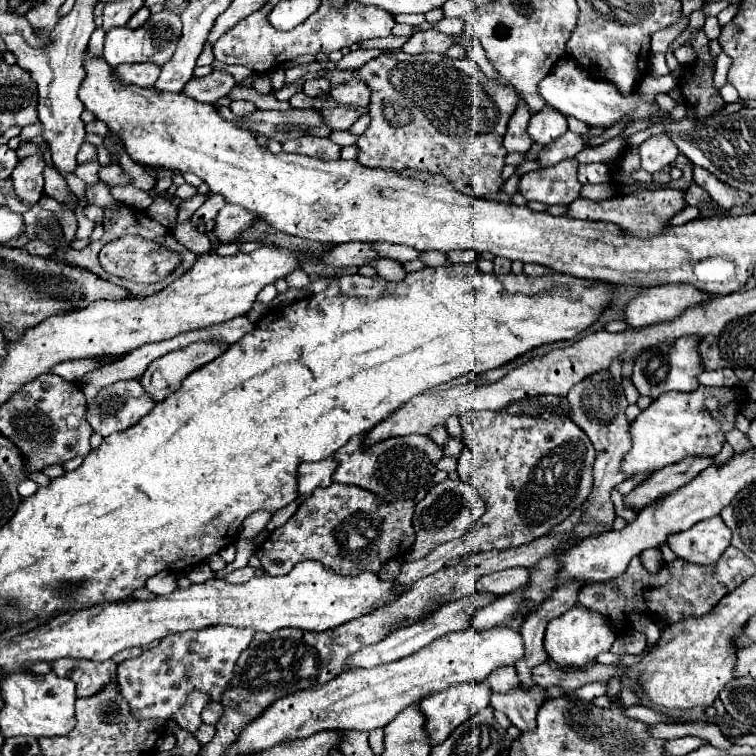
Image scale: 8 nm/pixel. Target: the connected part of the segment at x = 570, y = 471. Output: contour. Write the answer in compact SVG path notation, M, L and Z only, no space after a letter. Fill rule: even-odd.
M542 409L538 415L510 415L506 411L470 411L460 417L464 429L464 445L474 453L474 473L470 483L480 493L486 503L486 513L464 533L460 539L440 545L428 557L402 565L402 575L406 575L406 585L414 585L418 579L436 573L444 567L448 559L472 555L478 551L492 549L512 549L530 543L536 537L546 535L552 527L560 525L570 513L588 499L592 491L592 465L594 465L594 447L588 441L588 435L566 415L548 413Z

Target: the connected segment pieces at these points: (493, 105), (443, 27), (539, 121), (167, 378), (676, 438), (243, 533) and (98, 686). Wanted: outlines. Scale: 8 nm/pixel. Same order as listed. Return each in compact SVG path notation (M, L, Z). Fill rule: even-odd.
M396 51L384 53L354 71L326 69L320 77L330 81L330 89L342 85L344 81L364 81L370 87L368 115L372 121L356 143L356 161L360 165L368 165L370 169L416 169L438 173L446 177L450 185L454 185L460 193L472 197L486 197L500 191L504 183L500 179L500 173L506 157L502 137L512 113L516 111L518 93L510 87L502 87L498 81L488 79L470 59L454 61L446 55L436 53L408 55L404 51Z
M444 17L440 21L434 21L430 23L428 21L415 27L414 31L426 31L428 29L435 29L436 31L442 31L442 33L448 33L452 37L460 35L464 31L464 19L454 19L454 17Z
M544 107L542 111L534 113L530 117L530 123L528 123L528 133L530 133L530 139L534 143L540 143L540 145L548 145L552 143L554 139L558 139L560 135L564 135L568 131L568 123L566 123L566 117L552 109L552 107Z
M196 341L188 347L170 351L148 365L140 383L152 395L154 401L164 401L170 393L174 393L186 375L216 359L228 349L228 343L220 341Z
M698 387L694 393L662 393L630 425L632 449L624 455L620 471L626 479L654 473L686 457L714 457L724 445L724 435L734 429L738 405L744 401L742 387Z
M256 511L256 513L252 513L244 523L242 523L242 527L240 527L240 537L256 537L260 531L264 531L264 527L266 527L266 523L270 521L270 517L272 517L272 513L268 513L268 511Z
M68 658L58 659L52 663L52 671L58 677L70 677L76 683L78 699L96 695L106 685L116 681L116 663L112 659L108 659L104 663Z

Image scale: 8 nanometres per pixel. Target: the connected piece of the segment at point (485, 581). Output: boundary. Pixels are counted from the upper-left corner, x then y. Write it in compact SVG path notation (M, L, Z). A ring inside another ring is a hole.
M512 567L512 569L504 569L504 571L496 571L490 575L480 577L480 589L488 591L488 593L512 593L520 587L524 587L528 583L530 571L524 567Z

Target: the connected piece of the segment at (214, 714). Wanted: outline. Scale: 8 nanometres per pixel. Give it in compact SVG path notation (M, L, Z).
M210 701L210 703L204 707L204 711L202 711L202 721L204 721L204 723L216 723L220 717L222 717L222 707L220 707L220 703Z

